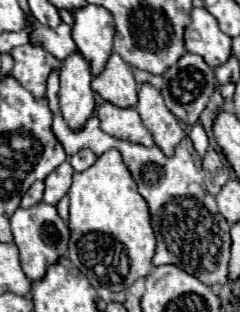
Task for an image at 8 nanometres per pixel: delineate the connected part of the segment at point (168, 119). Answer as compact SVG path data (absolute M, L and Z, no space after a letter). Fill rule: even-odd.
M142 85L138 97L140 101L136 111L150 129L154 143L162 149L164 155L174 155L174 147L178 147L186 137L180 121L170 113L170 109L164 105L162 93L152 85Z

